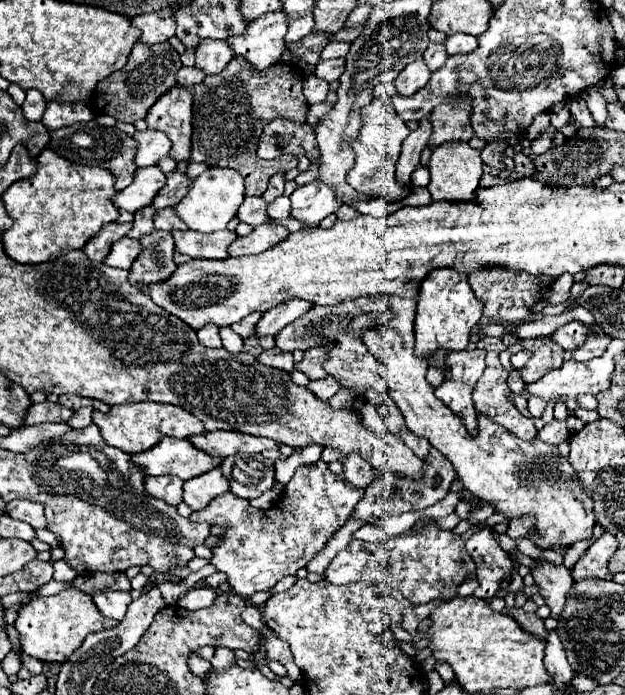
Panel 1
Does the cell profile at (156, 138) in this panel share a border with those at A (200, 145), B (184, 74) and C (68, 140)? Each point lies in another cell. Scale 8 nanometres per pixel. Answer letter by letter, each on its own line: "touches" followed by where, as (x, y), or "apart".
A: apart
B: apart
C: touches (136, 152)

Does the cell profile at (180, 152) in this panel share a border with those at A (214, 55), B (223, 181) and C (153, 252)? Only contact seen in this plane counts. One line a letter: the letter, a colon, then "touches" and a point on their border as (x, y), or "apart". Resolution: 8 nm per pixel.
A: apart
B: apart
C: apart

